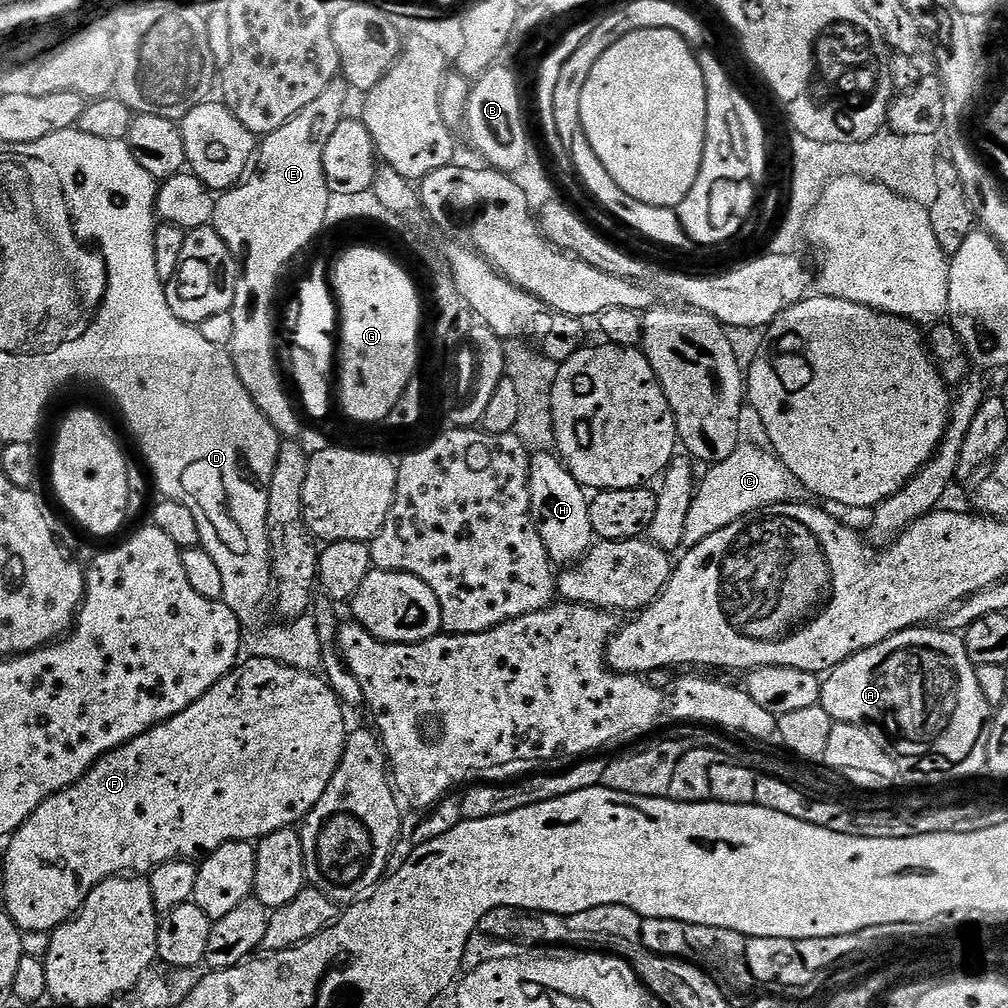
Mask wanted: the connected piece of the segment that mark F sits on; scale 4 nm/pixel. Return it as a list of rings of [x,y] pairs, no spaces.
[[[252,654],[249,657],[248,661],[245,659],[237,663],[236,667],[227,672],[209,692],[202,694],[198,702],[186,706],[186,710],[182,710],[174,718],[163,720],[149,732],[143,732],[129,744],[123,744],[121,748],[107,752],[78,782],[46,798],[46,802],[42,802],[42,806],[38,806],[38,810],[34,810],[34,814],[26,818],[24,825],[12,833],[7,841],[8,849],[4,852],[4,864],[2,864],[2,870],[6,874],[6,890],[2,894],[2,900],[4,900],[2,908],[21,933],[47,932],[51,934],[55,932],[61,924],[65,924],[79,912],[88,895],[99,884],[114,876],[147,874],[171,860],[196,862],[209,856],[211,852],[218,850],[218,846],[226,842],[235,840],[256,842],[262,836],[274,834],[274,830],[299,825],[308,815],[308,811],[318,802],[318,798],[326,794],[326,786],[330,786],[330,778],[334,778],[334,770],[342,758],[350,735],[350,727],[348,728],[347,722],[344,721],[344,714],[346,714],[344,704],[336,696],[325,677],[315,671],[291,668],[265,656]]]

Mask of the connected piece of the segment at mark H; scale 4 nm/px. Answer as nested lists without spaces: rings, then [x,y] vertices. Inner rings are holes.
[[[549,452],[535,453],[530,462],[532,517],[553,565],[575,566],[588,555],[594,543],[590,526],[590,496],[576,481],[574,474],[570,474],[559,455]]]

